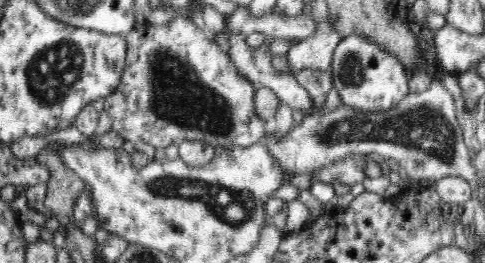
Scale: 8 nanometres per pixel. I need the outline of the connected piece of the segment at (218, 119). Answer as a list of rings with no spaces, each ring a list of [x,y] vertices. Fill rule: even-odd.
[[[178,16],[164,25],[145,22],[125,34],[127,45],[126,65],[119,87],[105,98],[104,110],[112,120],[112,130],[125,141],[138,140],[154,148],[165,148],[170,144],[181,145],[185,141],[202,141],[212,147],[246,147],[263,142],[269,122],[255,113],[257,90],[231,62],[225,49],[207,38],[189,17]]]

